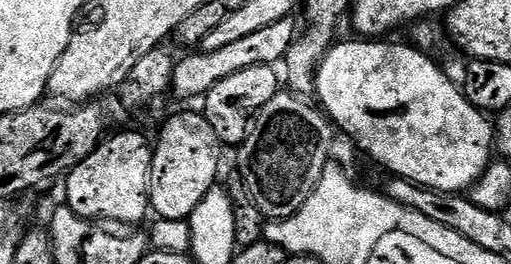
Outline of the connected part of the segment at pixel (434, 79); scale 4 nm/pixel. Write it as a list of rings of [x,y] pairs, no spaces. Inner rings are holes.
[[[359,41],[363,43],[342,43],[336,42],[325,58],[319,62],[315,72],[315,95],[321,104],[322,110],[336,128],[339,127],[372,159],[380,163],[385,170],[391,171],[392,176],[400,179],[408,179],[422,187],[432,187],[435,191],[454,191],[456,193],[466,192],[478,183],[479,178],[487,172],[493,162],[493,148],[495,145],[494,122],[484,112],[478,111],[472,103],[465,98],[458,86],[451,84],[451,79],[434,63],[430,54],[424,53],[414,45],[402,47],[399,43],[383,43],[387,41]]]

